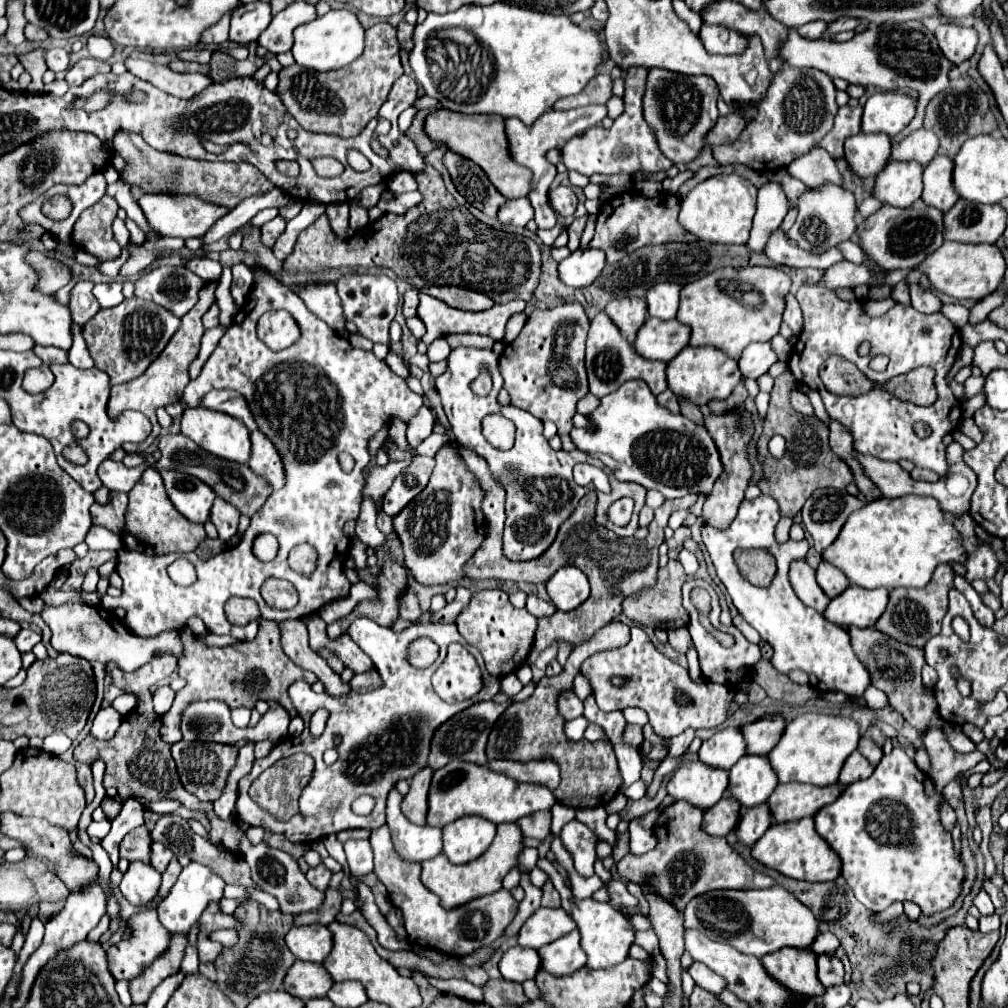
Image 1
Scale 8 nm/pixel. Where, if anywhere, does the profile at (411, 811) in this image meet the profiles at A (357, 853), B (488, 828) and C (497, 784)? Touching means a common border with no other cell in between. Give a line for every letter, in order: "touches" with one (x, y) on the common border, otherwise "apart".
A: apart
B: apart
C: touches (428, 797)

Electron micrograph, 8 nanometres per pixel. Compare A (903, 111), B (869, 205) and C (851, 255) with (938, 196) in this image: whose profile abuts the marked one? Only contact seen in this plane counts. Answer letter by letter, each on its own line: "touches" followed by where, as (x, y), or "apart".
A: apart
B: apart
C: apart

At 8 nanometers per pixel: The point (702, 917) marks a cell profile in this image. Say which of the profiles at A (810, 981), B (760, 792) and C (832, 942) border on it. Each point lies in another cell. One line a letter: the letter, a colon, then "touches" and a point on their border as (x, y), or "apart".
A: touches (783, 948)
B: apart
C: touches (813, 940)

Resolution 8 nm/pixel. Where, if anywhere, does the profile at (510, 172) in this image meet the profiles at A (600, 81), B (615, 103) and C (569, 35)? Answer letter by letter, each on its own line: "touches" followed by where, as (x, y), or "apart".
A: apart
B: apart
C: touches (471, 113)

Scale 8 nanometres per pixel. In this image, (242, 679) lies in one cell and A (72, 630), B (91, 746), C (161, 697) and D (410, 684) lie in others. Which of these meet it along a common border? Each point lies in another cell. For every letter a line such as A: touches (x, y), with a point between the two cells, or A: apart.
A: touches (182, 645)
B: touches (160, 733)
C: touches (171, 705)
D: touches (289, 696)

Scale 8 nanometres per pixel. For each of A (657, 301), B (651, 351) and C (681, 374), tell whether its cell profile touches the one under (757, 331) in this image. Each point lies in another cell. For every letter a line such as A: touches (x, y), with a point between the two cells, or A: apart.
A: touches (678, 302)
B: touches (685, 325)
C: touches (717, 349)

